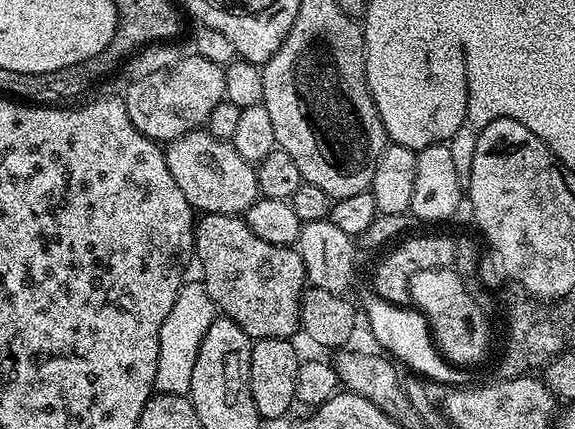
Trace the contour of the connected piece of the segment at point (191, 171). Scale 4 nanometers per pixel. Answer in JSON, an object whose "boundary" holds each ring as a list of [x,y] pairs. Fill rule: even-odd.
{"boundary":[[[206,130],[186,132],[166,145],[165,155],[169,174],[173,174],[173,182],[181,189],[181,194],[191,203],[191,207],[200,213],[225,214],[226,216],[242,217],[253,206],[253,202],[260,199],[256,165],[250,164],[241,154],[237,154],[235,145],[229,140],[218,140],[215,135]]]}

